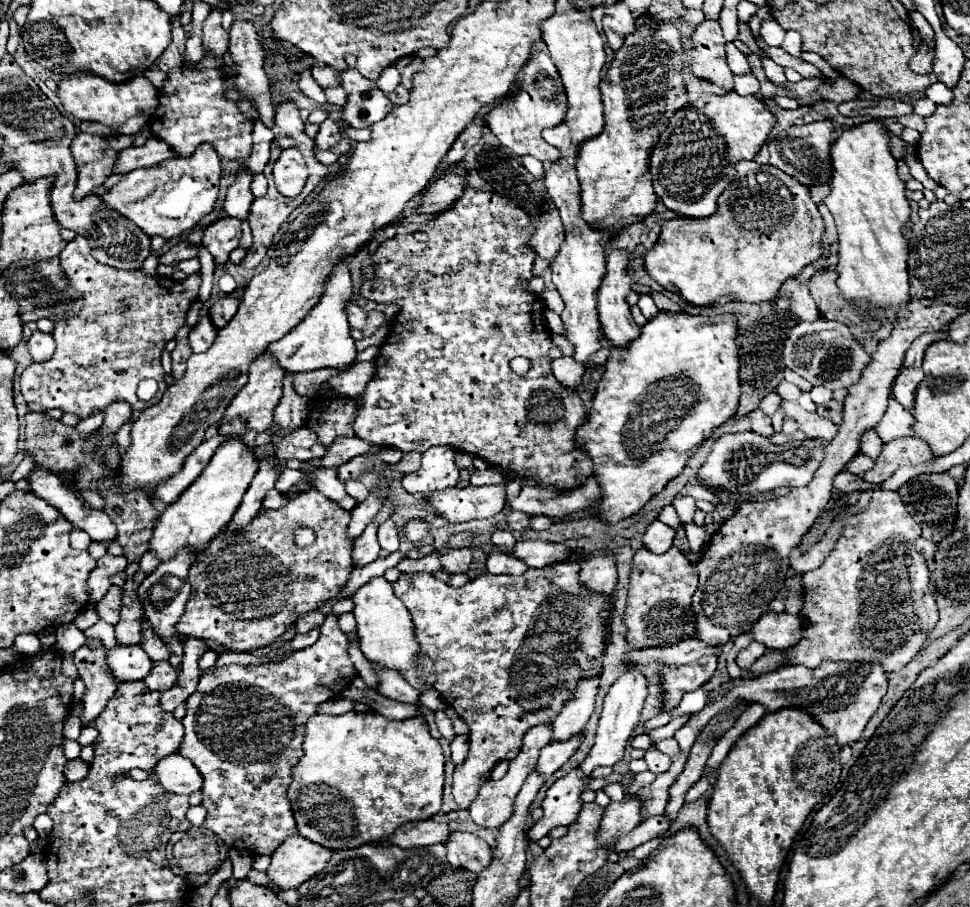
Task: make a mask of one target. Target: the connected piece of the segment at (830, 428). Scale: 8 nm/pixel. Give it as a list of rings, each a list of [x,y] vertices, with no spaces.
[[[784,402],[782,408],[784,408],[784,414],[794,418],[800,424],[800,430],[806,432],[810,438],[820,438],[820,440],[830,442],[832,436],[836,436],[836,432],[838,432],[836,424],[832,424],[830,420],[826,420],[826,418],[822,418],[818,414],[806,412],[796,402]]]

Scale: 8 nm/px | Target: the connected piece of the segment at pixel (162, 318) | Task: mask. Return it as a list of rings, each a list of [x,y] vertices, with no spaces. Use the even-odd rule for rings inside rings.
[[[76,236],[76,240],[66,244],[66,248],[60,252],[60,264],[70,284],[78,292],[82,292],[84,308],[80,310],[78,316],[56,322],[56,328],[52,334],[56,340],[56,352],[50,360],[34,362],[23,371],[19,380],[21,394],[27,403],[38,405],[40,408],[60,408],[64,412],[80,414],[82,418],[92,414],[94,408],[100,408],[104,412],[112,400],[126,400],[134,408],[134,414],[116,432],[116,444],[120,452],[126,452],[130,444],[130,426],[136,420],[138,412],[142,408],[156,404],[160,396],[164,394],[164,390],[168,388],[168,384],[162,380],[164,370],[160,364],[160,354],[166,342],[174,340],[178,328],[184,324],[186,312],[198,294],[200,276],[192,274],[184,282],[174,282],[170,278],[160,278],[160,276],[146,278],[140,270],[134,272],[134,270],[116,270],[110,266],[102,266],[92,258],[88,238],[84,236]],[[144,378],[158,380],[158,394],[150,402],[142,402],[136,396],[138,382]]]

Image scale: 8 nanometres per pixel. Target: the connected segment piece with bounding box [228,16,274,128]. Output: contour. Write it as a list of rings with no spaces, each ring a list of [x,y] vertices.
[[[236,16],[232,26],[230,26],[230,56],[238,68],[238,74],[234,78],[234,86],[240,94],[248,96],[256,106],[258,112],[262,116],[262,122],[266,126],[274,126],[274,104],[272,104],[272,96],[270,96],[270,84],[268,84],[268,76],[264,72],[264,50],[260,46],[256,28],[252,24],[252,20],[248,16]]]

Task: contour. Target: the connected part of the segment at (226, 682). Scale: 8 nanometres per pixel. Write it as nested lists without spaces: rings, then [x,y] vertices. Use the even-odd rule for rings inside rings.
[[[332,614],[326,616],[314,646],[298,650],[282,662],[254,666],[230,664],[202,674],[196,692],[186,700],[188,712],[182,720],[186,734],[180,748],[180,754],[192,760],[204,776],[202,806],[208,810],[208,816],[202,826],[220,836],[228,846],[234,846],[236,840],[240,840],[240,848],[252,854],[272,854],[288,836],[294,836],[298,830],[286,788],[292,780],[294,764],[304,754],[302,742],[306,722],[316,714],[318,704],[334,700],[356,674],[358,672],[348,656],[348,638],[338,628],[338,618]]]

